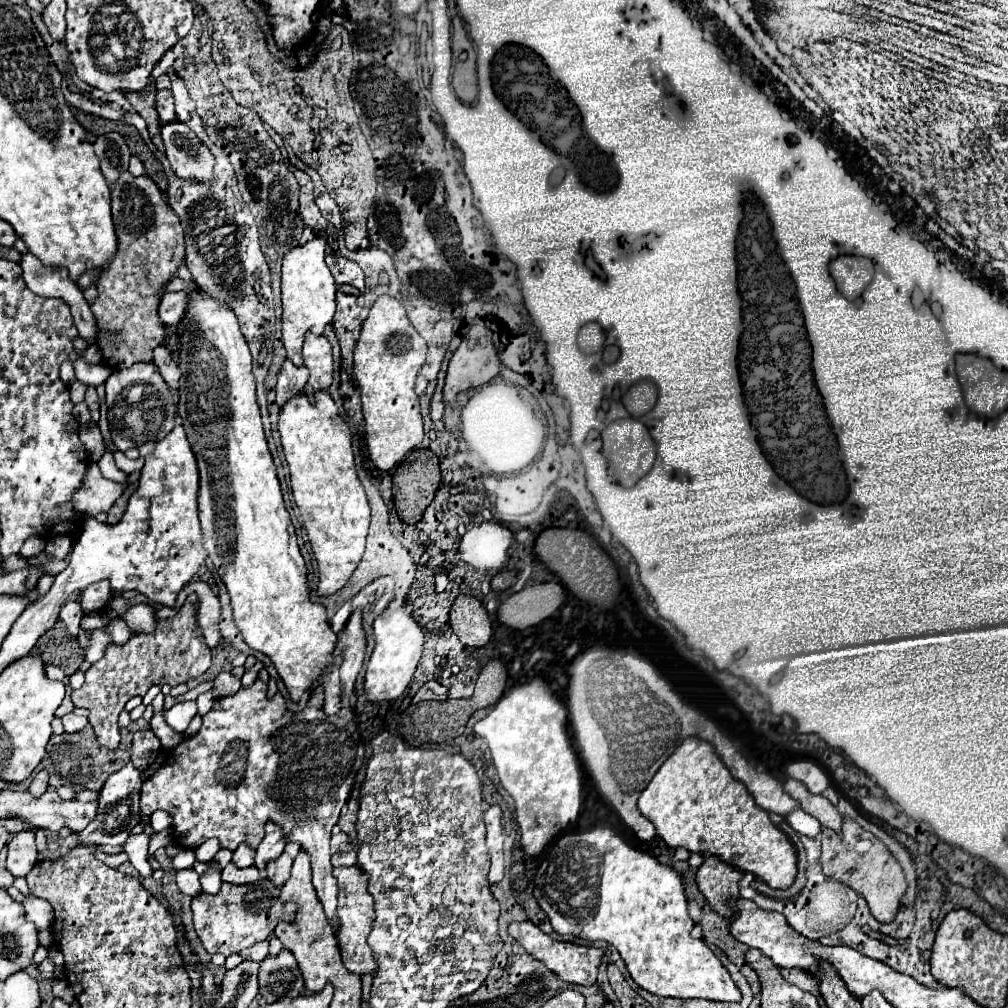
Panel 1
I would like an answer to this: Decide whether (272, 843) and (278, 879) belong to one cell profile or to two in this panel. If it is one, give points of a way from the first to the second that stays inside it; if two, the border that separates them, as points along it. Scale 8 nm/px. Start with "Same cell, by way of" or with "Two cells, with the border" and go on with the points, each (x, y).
Two cells, with the border (262, 873), (269, 862), (276, 860), (284, 852)

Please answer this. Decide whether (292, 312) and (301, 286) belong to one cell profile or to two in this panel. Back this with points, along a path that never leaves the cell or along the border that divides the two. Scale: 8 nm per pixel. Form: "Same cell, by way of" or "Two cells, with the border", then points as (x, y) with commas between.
Same cell, by way of (304, 300)

